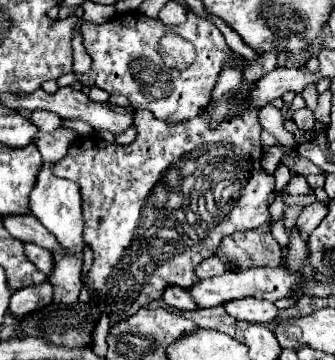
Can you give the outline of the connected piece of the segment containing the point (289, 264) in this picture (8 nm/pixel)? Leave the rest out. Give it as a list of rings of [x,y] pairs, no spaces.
[[[292,228],[292,236],[290,236],[290,248],[286,252],[286,258],[284,258],[284,266],[286,268],[292,268],[294,272],[300,272],[302,270],[302,264],[308,256],[308,246],[304,242],[304,238],[296,232],[296,228]]]

